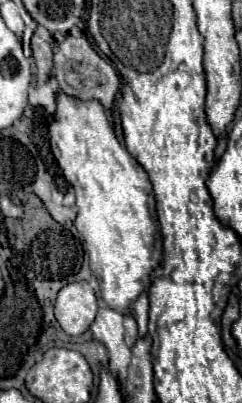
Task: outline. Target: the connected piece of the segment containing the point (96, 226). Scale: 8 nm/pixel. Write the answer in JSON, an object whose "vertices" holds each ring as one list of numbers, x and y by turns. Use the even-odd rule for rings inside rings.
{"vertices":[[58,91,48,137,66,181,76,191,76,229,86,243,90,269,100,279,102,299,108,307,130,313,132,303,150,283,150,271,162,261,162,245,154,245,158,241,158,221,148,173,118,143,98,99,80,101]]}

